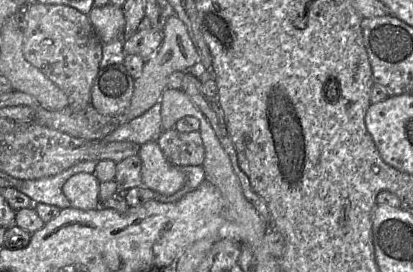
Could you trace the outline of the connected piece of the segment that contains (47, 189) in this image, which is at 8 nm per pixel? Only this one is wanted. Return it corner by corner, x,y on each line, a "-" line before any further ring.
95,160
78,162
51,177
23,180
16,189
29,196
35,204
49,204
60,209
72,208
70,201
62,192
64,183
77,173
94,174
96,165
97,161

